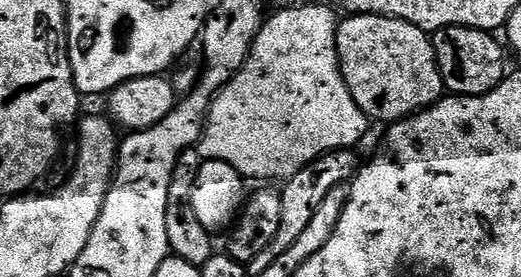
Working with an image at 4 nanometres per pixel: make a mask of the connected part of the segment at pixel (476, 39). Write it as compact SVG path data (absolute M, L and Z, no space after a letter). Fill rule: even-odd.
M445 27L432 32L433 48L446 92L454 95L486 95L505 80L505 51L496 34L474 27Z

